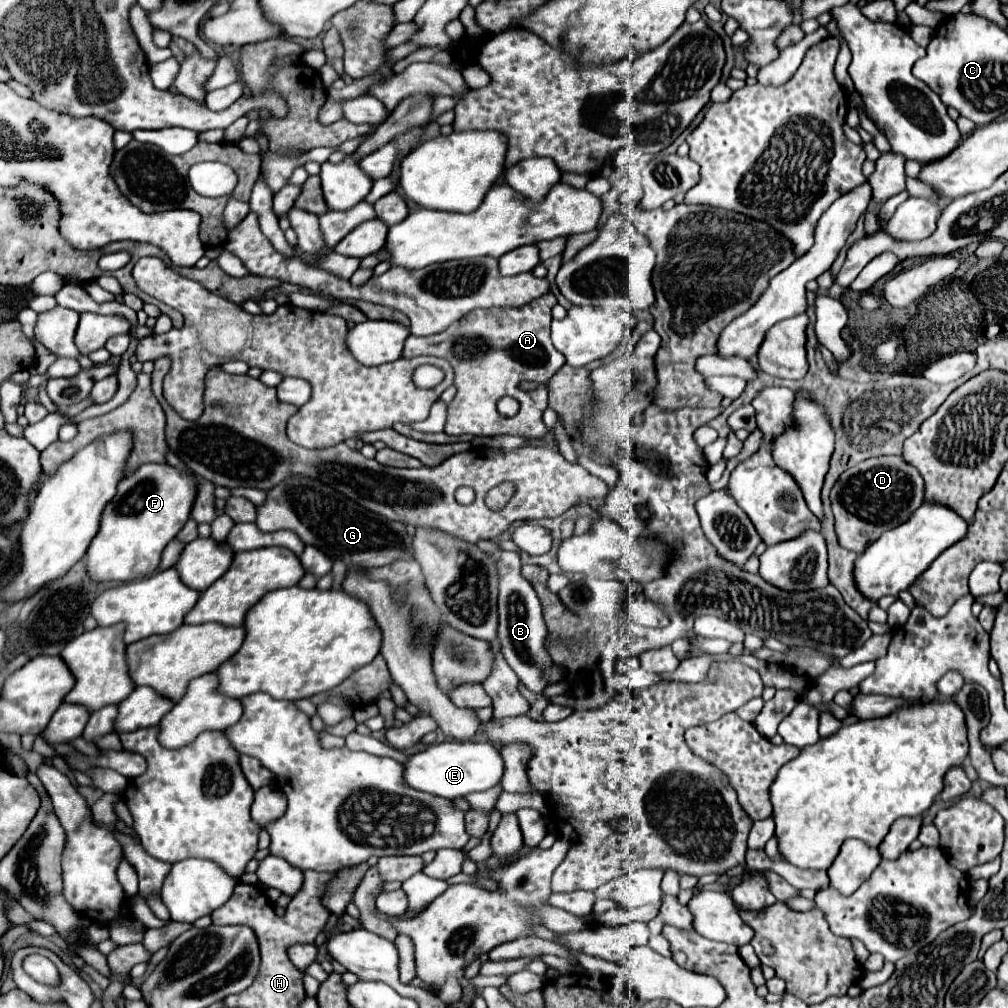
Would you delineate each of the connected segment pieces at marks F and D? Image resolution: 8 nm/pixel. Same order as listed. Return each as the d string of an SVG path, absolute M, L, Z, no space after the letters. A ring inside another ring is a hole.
M143 464L133 472L133 476L123 478L117 486L115 498L105 506L101 514L101 526L97 536L91 540L91 546L87 548L85 554L87 574L95 578L95 582L131 582L155 574L163 548L177 536L177 532L187 522L193 498L195 498L193 480L189 476L183 476L169 464Z
M901 456L867 458L839 476L831 488L835 534L843 548L861 554L883 532L907 522L911 510L923 504L923 478Z

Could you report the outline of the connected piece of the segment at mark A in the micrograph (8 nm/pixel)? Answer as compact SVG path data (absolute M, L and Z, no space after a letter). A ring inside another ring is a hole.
M549 292L521 308L473 310L441 334L411 334L405 340L403 358L437 356L453 366L453 386L457 388L457 394L447 404L445 434L521 434L527 438L539 438L549 432L543 424L543 412L547 408L547 382L565 364L565 356L553 348L549 338L551 308L555 304L557 300ZM523 382L535 382L537 388L521 390ZM503 396L511 396L521 404L521 412L517 412L517 416L503 418L497 412L495 404Z

